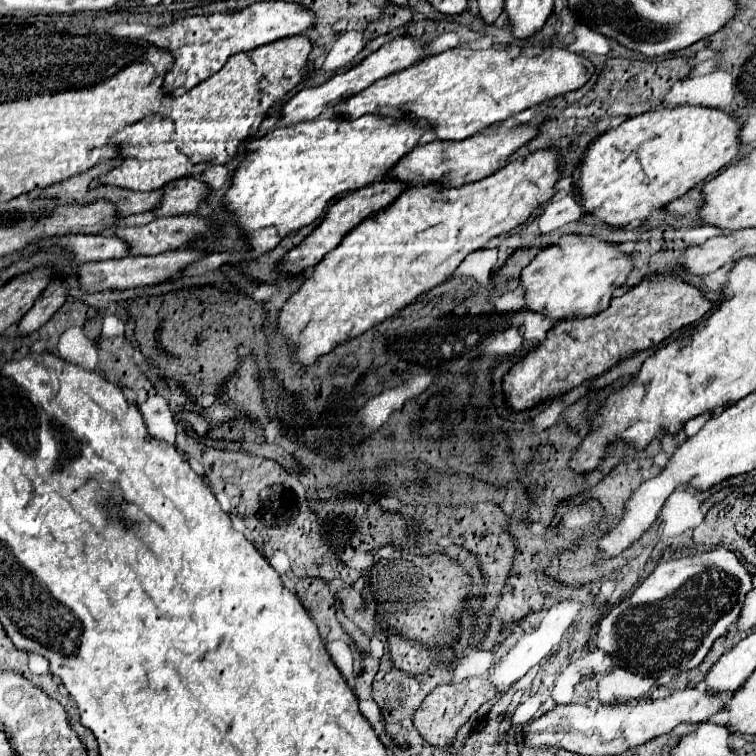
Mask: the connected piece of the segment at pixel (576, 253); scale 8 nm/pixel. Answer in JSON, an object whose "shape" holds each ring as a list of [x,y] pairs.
{"shape":[[[564,234],[558,244],[542,248],[522,270],[520,280],[526,290],[526,308],[556,320],[598,314],[608,308],[614,290],[626,282],[632,270],[632,254],[622,252],[616,242],[604,242],[598,236]]]}

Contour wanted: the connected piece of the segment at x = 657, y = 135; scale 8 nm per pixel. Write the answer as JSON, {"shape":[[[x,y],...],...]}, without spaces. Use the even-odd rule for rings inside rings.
{"shape":[[[674,106],[674,108],[662,108],[662,110],[654,108],[654,110],[648,110],[648,112],[640,114],[640,116],[628,118],[628,120],[622,122],[620,126],[606,130],[606,132],[590,146],[590,152],[588,152],[588,156],[586,156],[584,162],[582,162],[582,172],[580,172],[580,182],[578,182],[578,192],[580,192],[580,196],[582,196],[582,208],[584,208],[588,214],[596,216],[598,220],[606,222],[606,224],[612,226],[612,228],[622,228],[622,226],[630,224],[630,222],[636,220],[636,218],[646,220],[652,210],[658,210],[658,208],[666,206],[668,202],[672,202],[672,200],[684,196],[688,190],[692,190],[694,186],[698,186],[700,182],[704,182],[708,176],[718,174],[724,166],[728,166],[730,162],[738,160],[738,150],[740,150],[740,136],[738,136],[738,134],[740,134],[740,128],[742,128],[742,124],[738,122],[736,116],[728,114],[726,110],[708,108],[708,106]]]}

